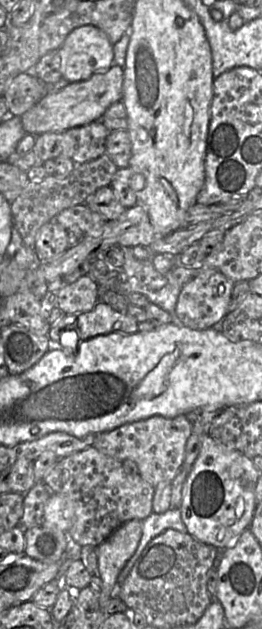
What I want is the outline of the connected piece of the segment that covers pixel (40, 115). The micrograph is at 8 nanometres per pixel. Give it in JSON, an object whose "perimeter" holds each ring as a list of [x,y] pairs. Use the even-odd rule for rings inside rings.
{"perimeter":[[[113,64],[108,70],[97,72],[87,80],[70,83],[58,92],[48,92],[20,116],[22,126],[26,133],[38,136],[46,132],[62,132],[100,120],[110,105],[122,101],[123,81],[124,69]]]}

